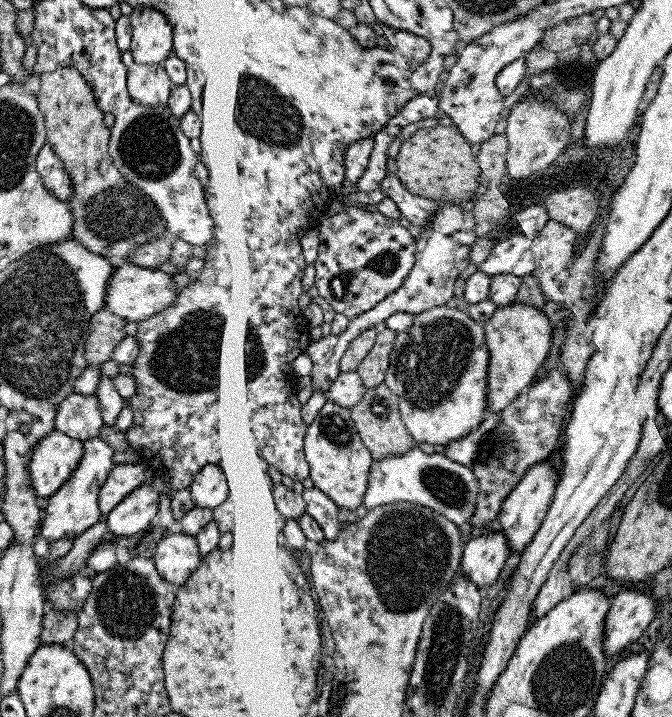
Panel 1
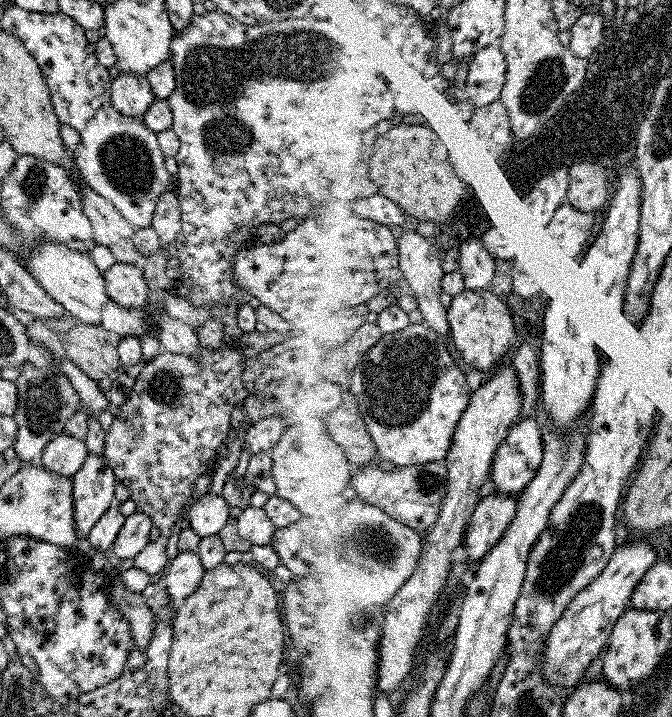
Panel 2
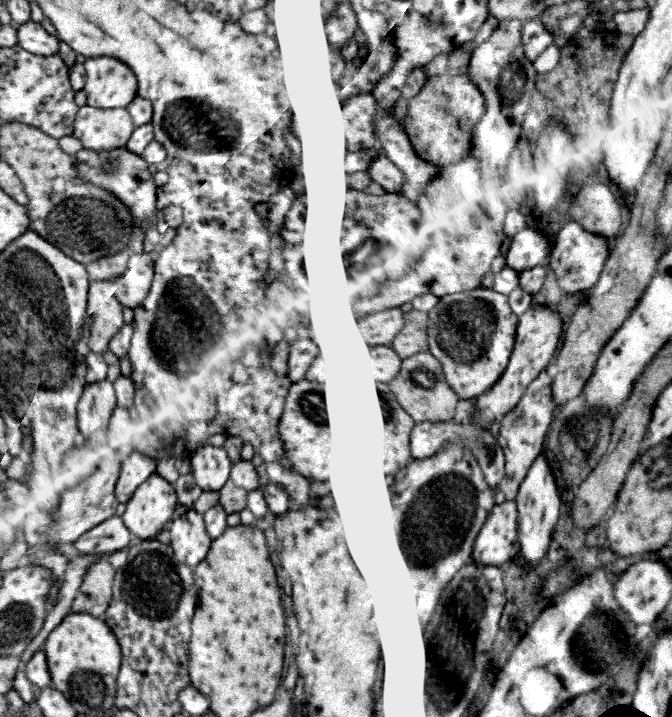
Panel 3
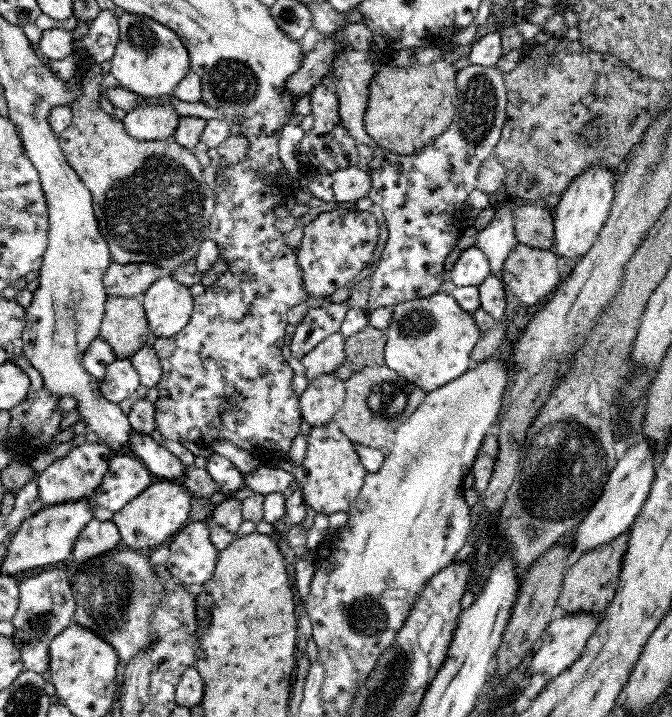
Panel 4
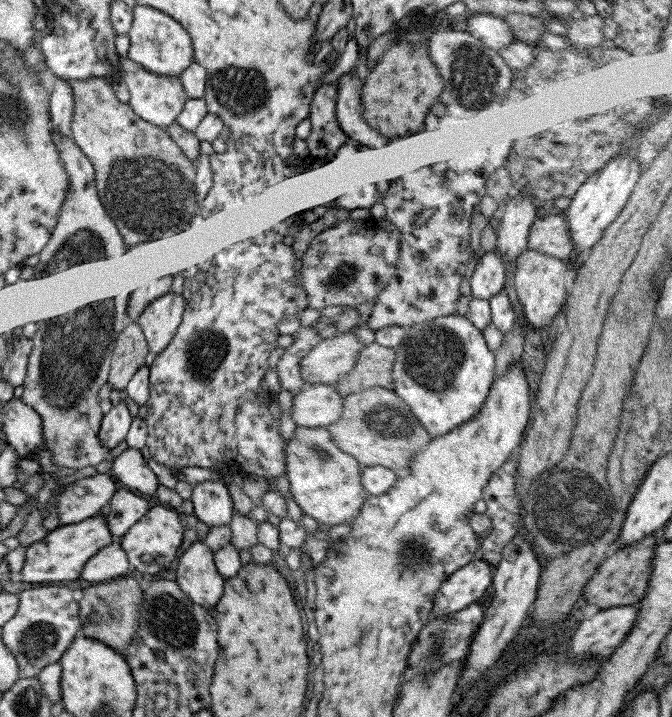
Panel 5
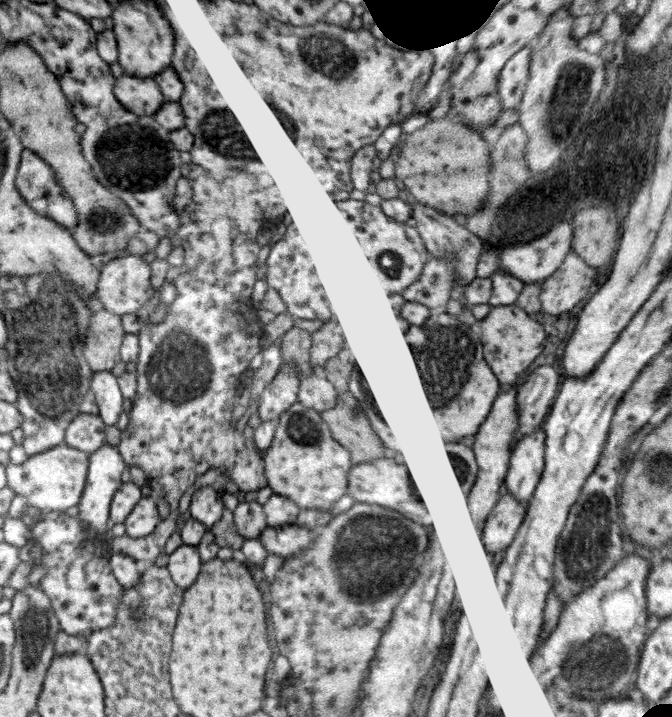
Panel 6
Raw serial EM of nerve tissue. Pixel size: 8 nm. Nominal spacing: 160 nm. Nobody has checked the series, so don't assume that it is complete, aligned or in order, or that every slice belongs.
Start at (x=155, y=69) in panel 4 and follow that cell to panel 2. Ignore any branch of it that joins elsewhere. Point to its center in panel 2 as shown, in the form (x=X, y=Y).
(x=140, y=29)

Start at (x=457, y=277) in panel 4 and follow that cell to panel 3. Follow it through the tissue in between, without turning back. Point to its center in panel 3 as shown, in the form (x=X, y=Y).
(x=527, y=249)

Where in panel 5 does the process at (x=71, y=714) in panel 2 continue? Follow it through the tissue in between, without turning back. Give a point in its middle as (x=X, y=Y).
(x=99, y=689)

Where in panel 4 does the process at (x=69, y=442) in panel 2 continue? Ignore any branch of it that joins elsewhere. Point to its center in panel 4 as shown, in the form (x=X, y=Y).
(x=123, y=379)

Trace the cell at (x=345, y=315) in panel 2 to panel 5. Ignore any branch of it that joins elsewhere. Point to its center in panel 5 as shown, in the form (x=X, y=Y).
(x=331, y=358)

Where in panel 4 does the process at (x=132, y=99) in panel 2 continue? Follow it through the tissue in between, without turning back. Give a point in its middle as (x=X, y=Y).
(x=157, y=120)

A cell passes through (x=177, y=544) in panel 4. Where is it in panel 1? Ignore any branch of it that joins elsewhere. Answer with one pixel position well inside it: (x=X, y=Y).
(x=178, y=557)

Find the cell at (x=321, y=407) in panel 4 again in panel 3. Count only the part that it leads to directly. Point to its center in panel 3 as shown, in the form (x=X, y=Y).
(x=382, y=362)

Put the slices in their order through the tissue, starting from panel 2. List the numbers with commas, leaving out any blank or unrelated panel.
2, 6, 1, 3, 5, 4

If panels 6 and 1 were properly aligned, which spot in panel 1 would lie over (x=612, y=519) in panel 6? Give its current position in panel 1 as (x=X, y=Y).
(x=616, y=534)

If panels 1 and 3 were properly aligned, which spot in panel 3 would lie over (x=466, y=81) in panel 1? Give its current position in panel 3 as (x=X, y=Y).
(x=491, y=56)

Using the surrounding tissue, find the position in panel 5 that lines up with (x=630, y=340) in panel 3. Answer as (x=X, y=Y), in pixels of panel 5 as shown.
(x=605, y=399)

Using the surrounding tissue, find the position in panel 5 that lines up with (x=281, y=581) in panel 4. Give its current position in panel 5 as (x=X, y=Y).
(x=290, y=606)

